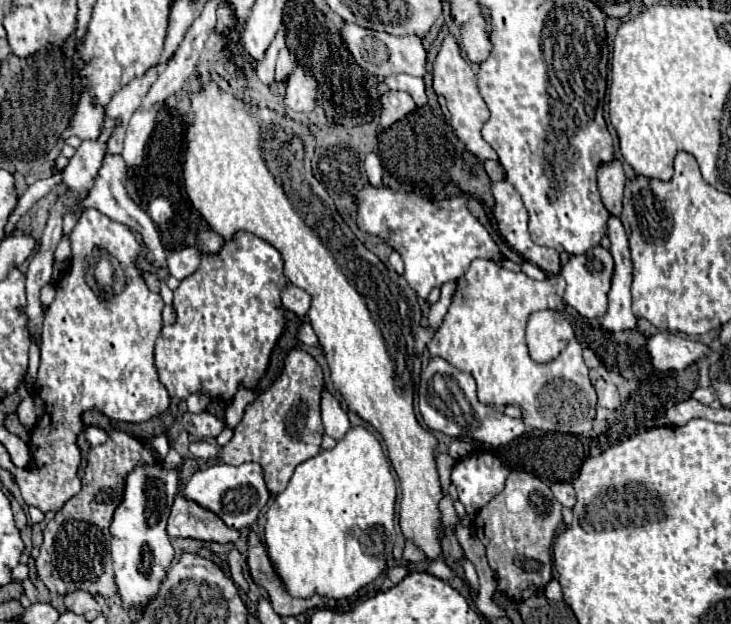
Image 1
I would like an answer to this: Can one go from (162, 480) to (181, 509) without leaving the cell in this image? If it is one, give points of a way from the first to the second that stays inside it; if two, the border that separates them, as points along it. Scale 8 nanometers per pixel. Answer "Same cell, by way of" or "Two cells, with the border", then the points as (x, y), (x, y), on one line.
Two cells, with the border (171, 539), (167, 533), (167, 521), (171, 512), (172, 504), (174, 503), (176, 496), (180, 493)

